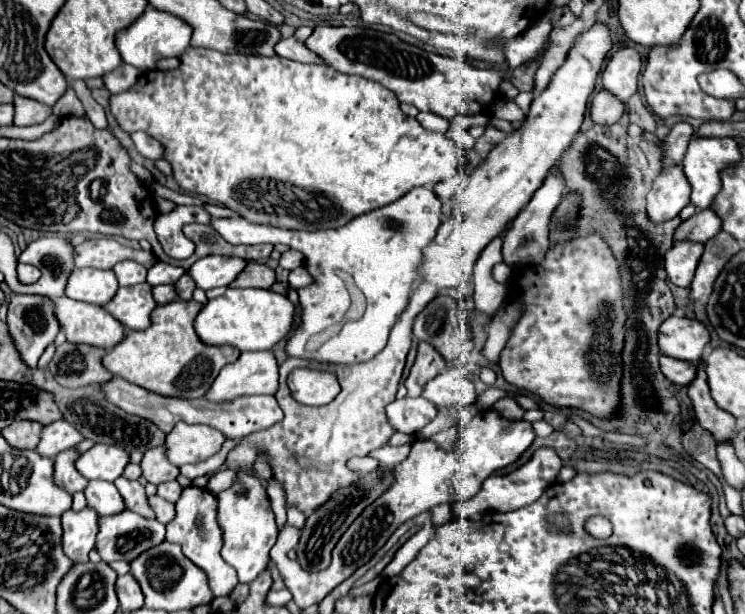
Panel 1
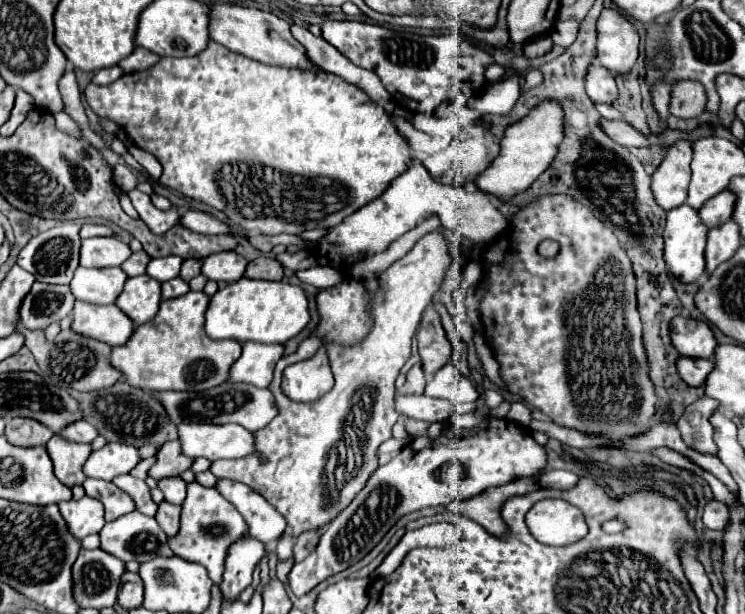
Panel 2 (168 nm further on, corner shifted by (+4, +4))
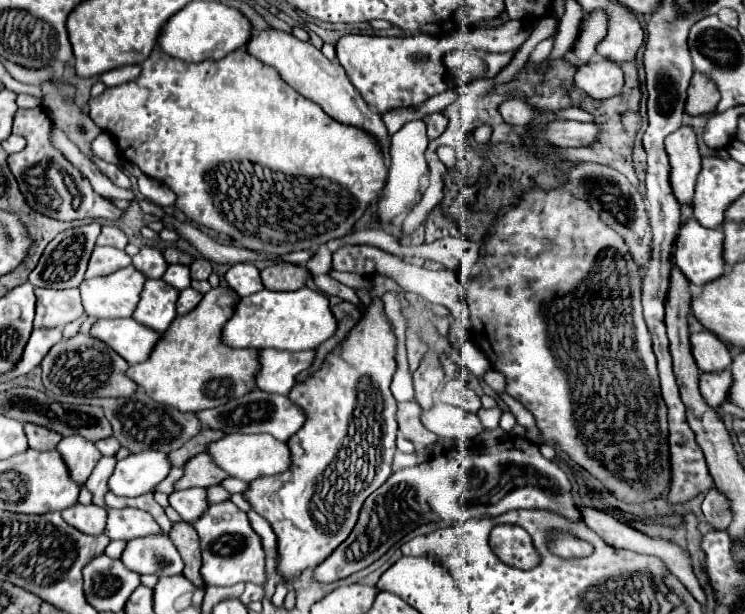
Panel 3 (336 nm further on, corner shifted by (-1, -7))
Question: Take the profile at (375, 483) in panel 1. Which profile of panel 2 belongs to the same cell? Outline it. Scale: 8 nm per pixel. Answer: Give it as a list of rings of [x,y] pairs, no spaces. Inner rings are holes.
[[[316,531],[316,533],[302,533],[302,535],[296,539],[294,559],[296,559],[296,561],[302,561],[302,559],[316,547],[318,537],[320,537],[320,531]]]

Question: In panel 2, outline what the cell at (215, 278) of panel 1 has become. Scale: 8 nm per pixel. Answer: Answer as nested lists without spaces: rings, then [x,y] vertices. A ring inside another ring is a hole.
[[[224,251],[224,253],[214,253],[212,257],[202,259],[202,273],[212,279],[212,281],[224,281],[224,283],[234,283],[236,279],[242,279],[246,271],[248,261],[234,253],[234,251]]]

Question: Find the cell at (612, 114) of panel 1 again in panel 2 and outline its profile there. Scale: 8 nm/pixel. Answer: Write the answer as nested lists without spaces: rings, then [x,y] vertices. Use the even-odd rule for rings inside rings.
[[[590,63],[586,73],[586,93],[592,103],[612,103],[618,97],[614,73],[604,69],[600,63]]]

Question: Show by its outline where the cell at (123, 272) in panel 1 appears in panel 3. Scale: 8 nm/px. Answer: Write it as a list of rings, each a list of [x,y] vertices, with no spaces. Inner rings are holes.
[[[141,248],[137,256],[133,256],[133,266],[139,272],[145,272],[147,278],[161,278],[167,270],[167,262],[157,248]]]

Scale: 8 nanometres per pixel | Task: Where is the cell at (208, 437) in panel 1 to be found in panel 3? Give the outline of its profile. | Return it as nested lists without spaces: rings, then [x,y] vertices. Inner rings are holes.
[[[227,434],[221,440],[211,442],[205,452],[229,476],[245,480],[245,482],[251,482],[251,480],[261,478],[261,476],[283,472],[291,464],[291,456],[289,456],[287,444],[275,440],[269,434]]]

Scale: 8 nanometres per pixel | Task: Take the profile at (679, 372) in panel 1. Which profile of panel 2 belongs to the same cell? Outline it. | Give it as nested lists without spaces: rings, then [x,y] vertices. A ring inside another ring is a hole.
[[[682,357],[678,365],[680,377],[690,385],[690,387],[704,387],[706,377],[714,369],[714,359],[688,359]]]

